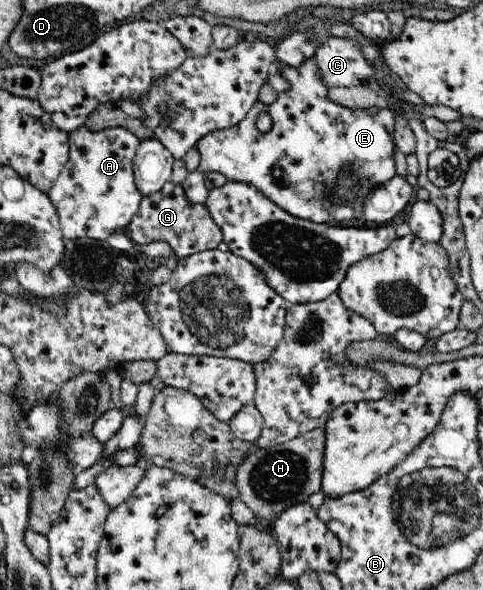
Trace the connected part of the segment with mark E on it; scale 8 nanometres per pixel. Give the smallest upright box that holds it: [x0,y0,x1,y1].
[181,57,399,225]

